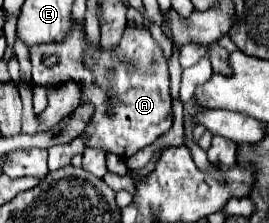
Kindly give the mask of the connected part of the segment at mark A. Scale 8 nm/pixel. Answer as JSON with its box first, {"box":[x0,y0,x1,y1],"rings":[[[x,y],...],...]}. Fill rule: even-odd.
{"box":[29,18,173,158],"rings":[[[71,18],[71,28],[61,42],[31,46],[29,52],[35,86],[59,88],[63,84],[75,82],[81,88],[81,104],[95,106],[95,112],[83,130],[85,146],[113,152],[119,158],[129,158],[137,150],[151,146],[173,126],[167,60],[147,28],[125,26],[121,42],[113,46],[113,52],[109,54],[109,50],[103,50],[99,44],[89,44],[85,30],[77,26],[75,18]],[[43,54],[59,54],[59,64],[47,68],[41,62]],[[107,68],[114,70],[114,78],[110,83],[105,78]]]}

